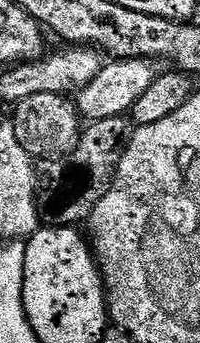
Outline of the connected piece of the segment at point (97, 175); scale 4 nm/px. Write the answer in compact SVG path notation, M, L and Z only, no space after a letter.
M119 114L106 120L88 122L80 131L80 142L68 154L61 154L51 160L39 163L36 171L36 211L44 226L75 226L80 222L87 223L92 217L94 208L106 196L116 179L118 164L122 164L124 149L128 147L128 139L134 129L131 117Z

